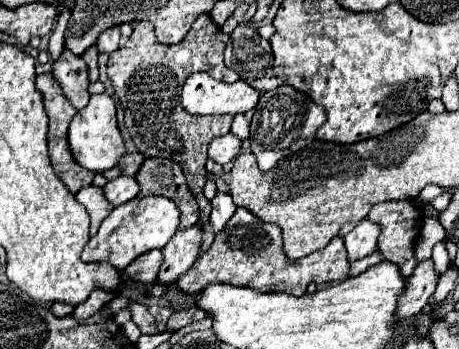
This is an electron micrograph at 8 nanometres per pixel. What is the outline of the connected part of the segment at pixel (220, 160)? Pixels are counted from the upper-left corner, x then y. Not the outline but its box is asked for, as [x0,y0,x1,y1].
[209,132,241,164]

